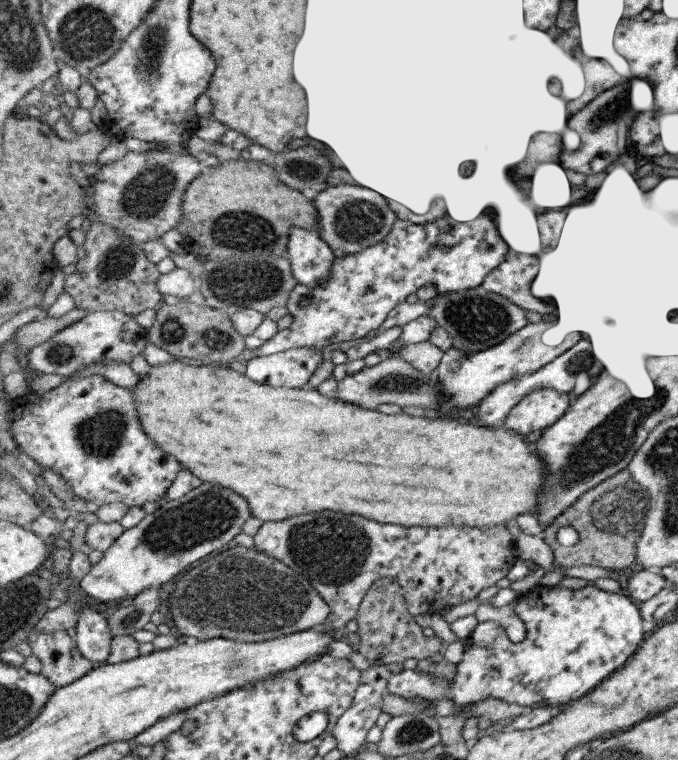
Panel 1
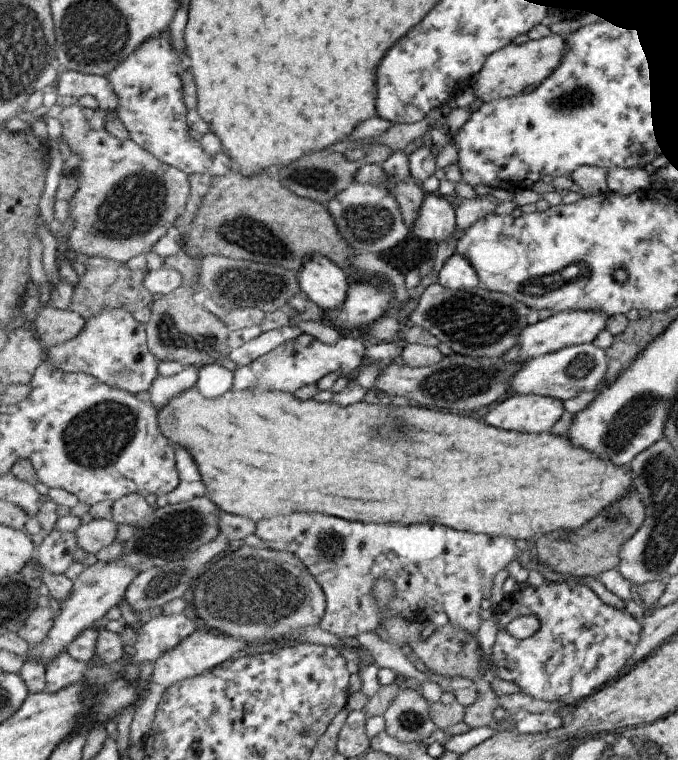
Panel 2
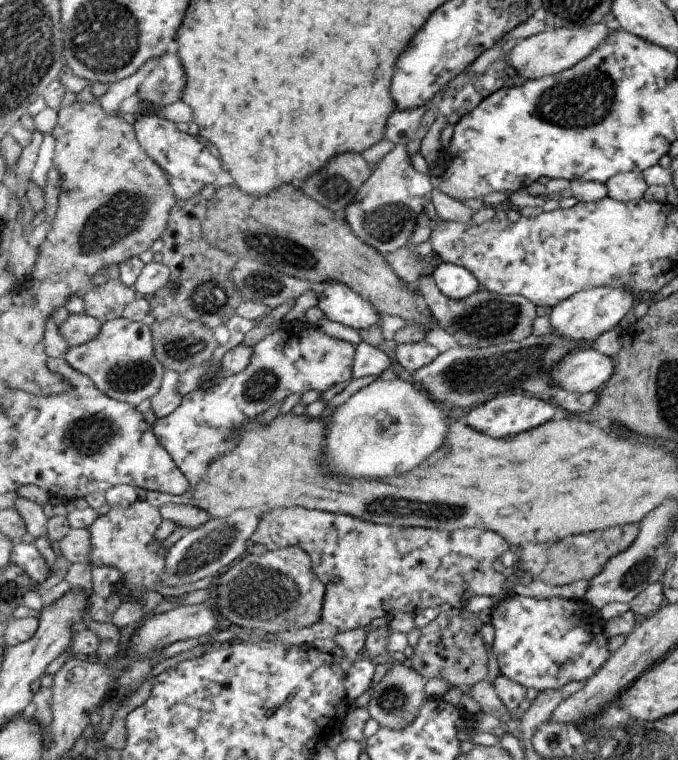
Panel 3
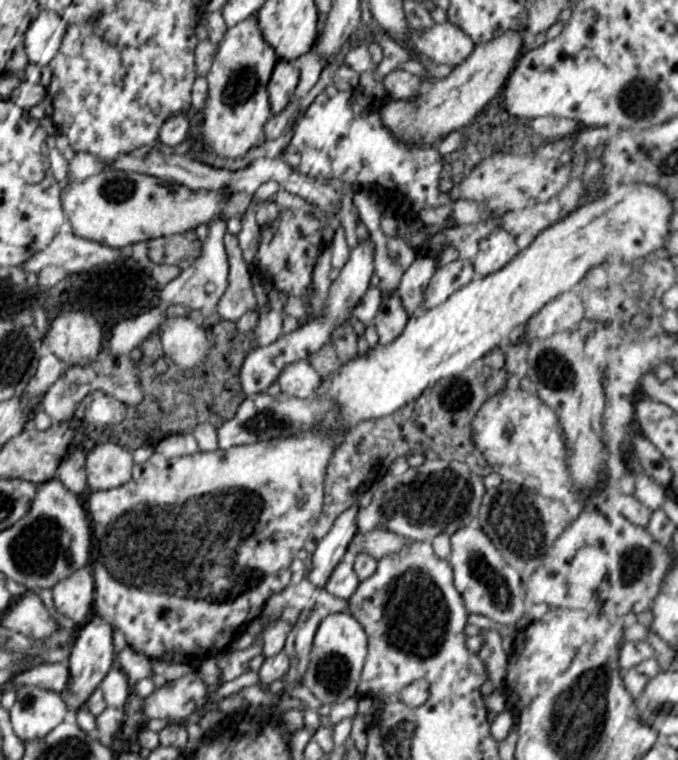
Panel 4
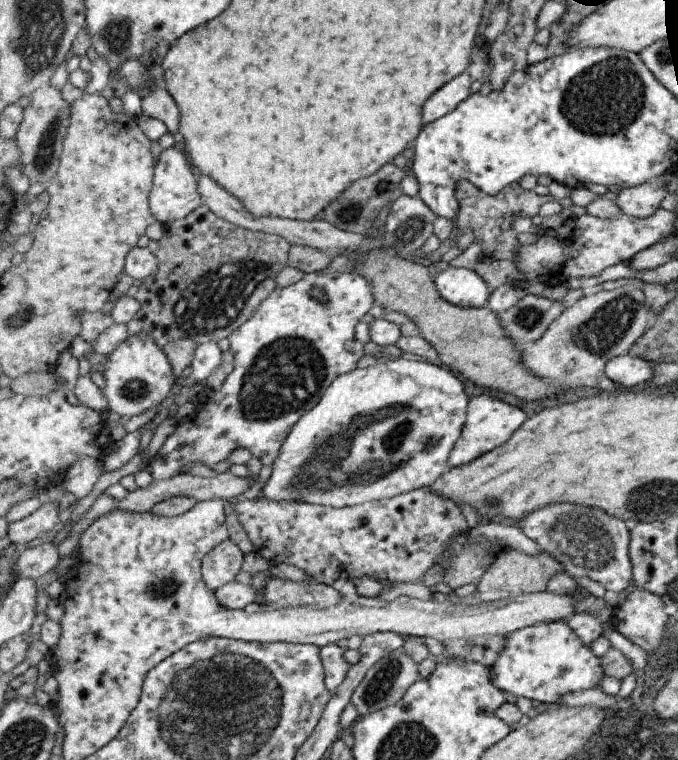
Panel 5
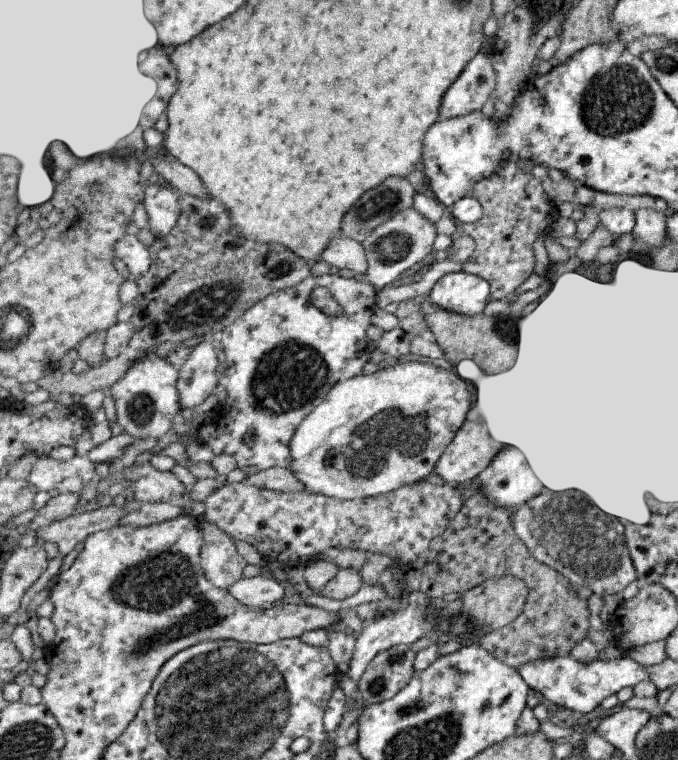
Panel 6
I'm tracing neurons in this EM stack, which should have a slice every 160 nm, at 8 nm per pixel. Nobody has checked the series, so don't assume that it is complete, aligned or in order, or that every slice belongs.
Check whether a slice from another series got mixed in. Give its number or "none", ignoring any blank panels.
4

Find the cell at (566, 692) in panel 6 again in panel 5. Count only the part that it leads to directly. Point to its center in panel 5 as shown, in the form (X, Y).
(543, 663)

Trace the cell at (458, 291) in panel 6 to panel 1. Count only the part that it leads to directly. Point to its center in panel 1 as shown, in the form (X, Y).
(457, 253)

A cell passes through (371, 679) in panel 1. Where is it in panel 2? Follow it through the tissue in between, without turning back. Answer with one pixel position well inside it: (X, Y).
(353, 742)

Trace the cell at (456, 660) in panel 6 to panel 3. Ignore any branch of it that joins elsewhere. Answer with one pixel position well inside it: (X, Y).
(399, 759)

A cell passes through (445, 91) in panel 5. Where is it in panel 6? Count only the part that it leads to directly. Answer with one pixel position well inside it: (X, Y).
(469, 94)

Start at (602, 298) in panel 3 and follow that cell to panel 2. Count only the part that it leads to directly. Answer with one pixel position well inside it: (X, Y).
(564, 329)

